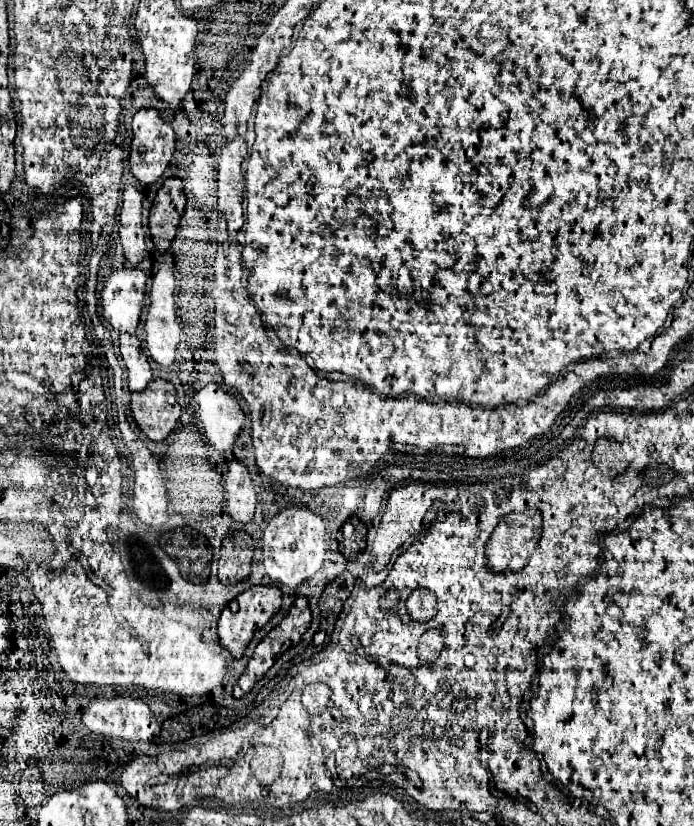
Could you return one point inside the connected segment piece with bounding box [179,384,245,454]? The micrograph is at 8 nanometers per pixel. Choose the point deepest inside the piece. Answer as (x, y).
(219, 412)

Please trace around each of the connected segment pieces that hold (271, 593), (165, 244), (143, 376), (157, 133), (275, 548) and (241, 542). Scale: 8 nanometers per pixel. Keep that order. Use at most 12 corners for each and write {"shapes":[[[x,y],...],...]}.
{"shapes":[[[252,586],[224,608],[220,644],[242,658],[256,626],[280,610],[276,586]],[[168,178],[150,210],[158,252],[170,248],[182,220],[182,180]],[[120,334],[128,388],[140,392],[152,380],[140,340]],[[154,108],[132,120],[130,172],[154,184],[174,154],[174,130]],[[302,508],[264,532],[264,568],[296,588],[324,562],[324,520]],[[230,530],[220,548],[218,580],[234,586],[250,576],[254,546]]]}

